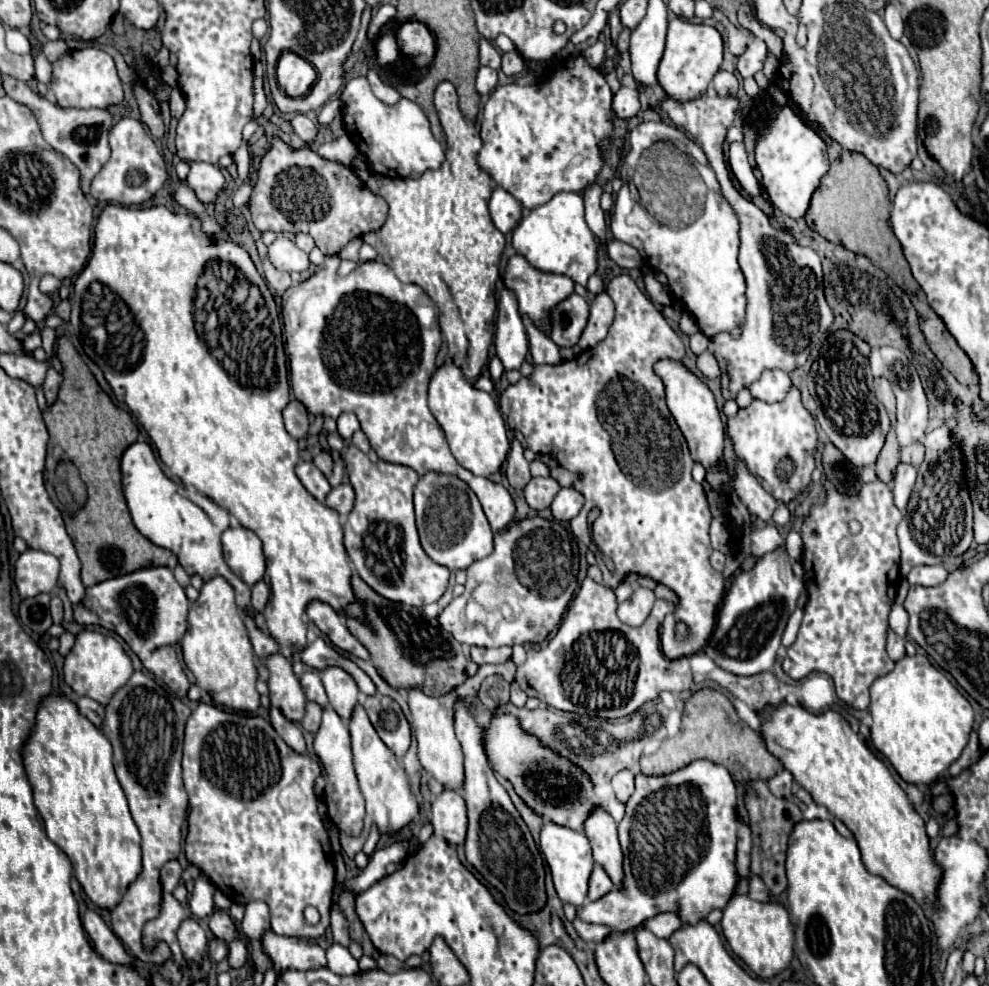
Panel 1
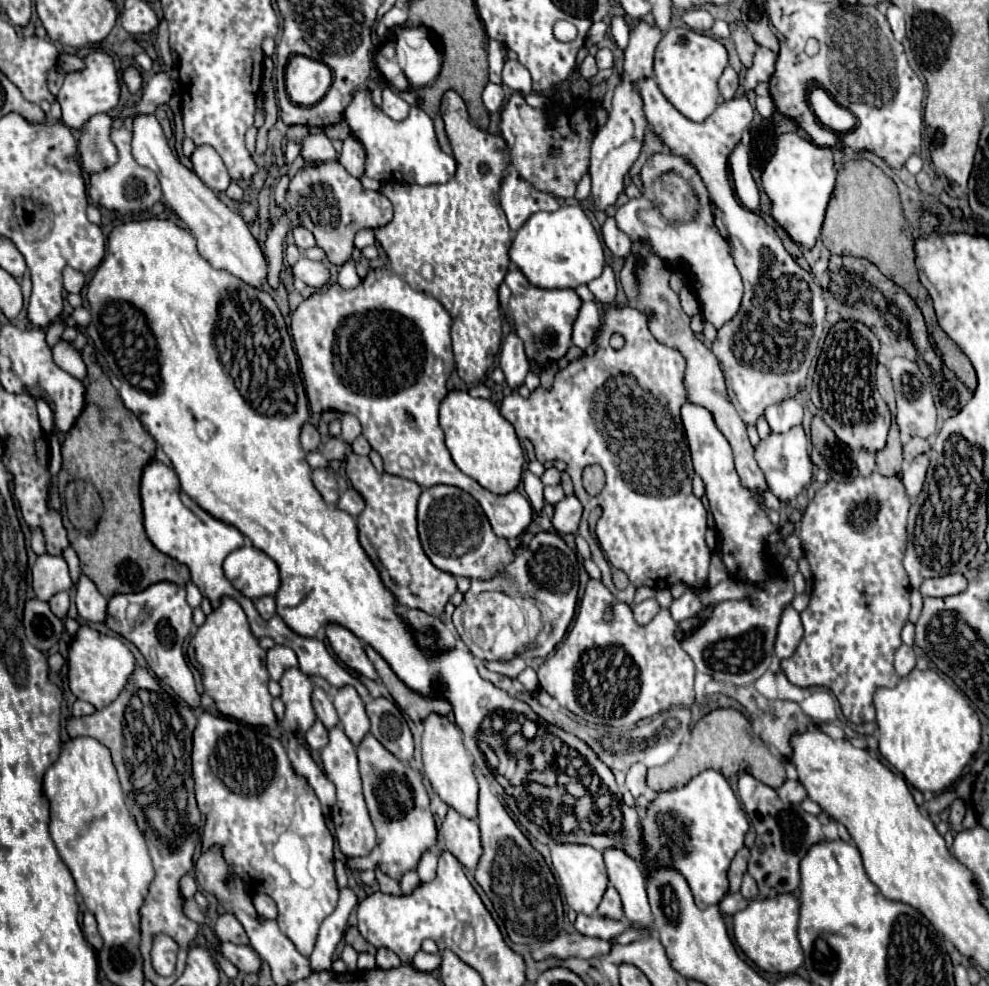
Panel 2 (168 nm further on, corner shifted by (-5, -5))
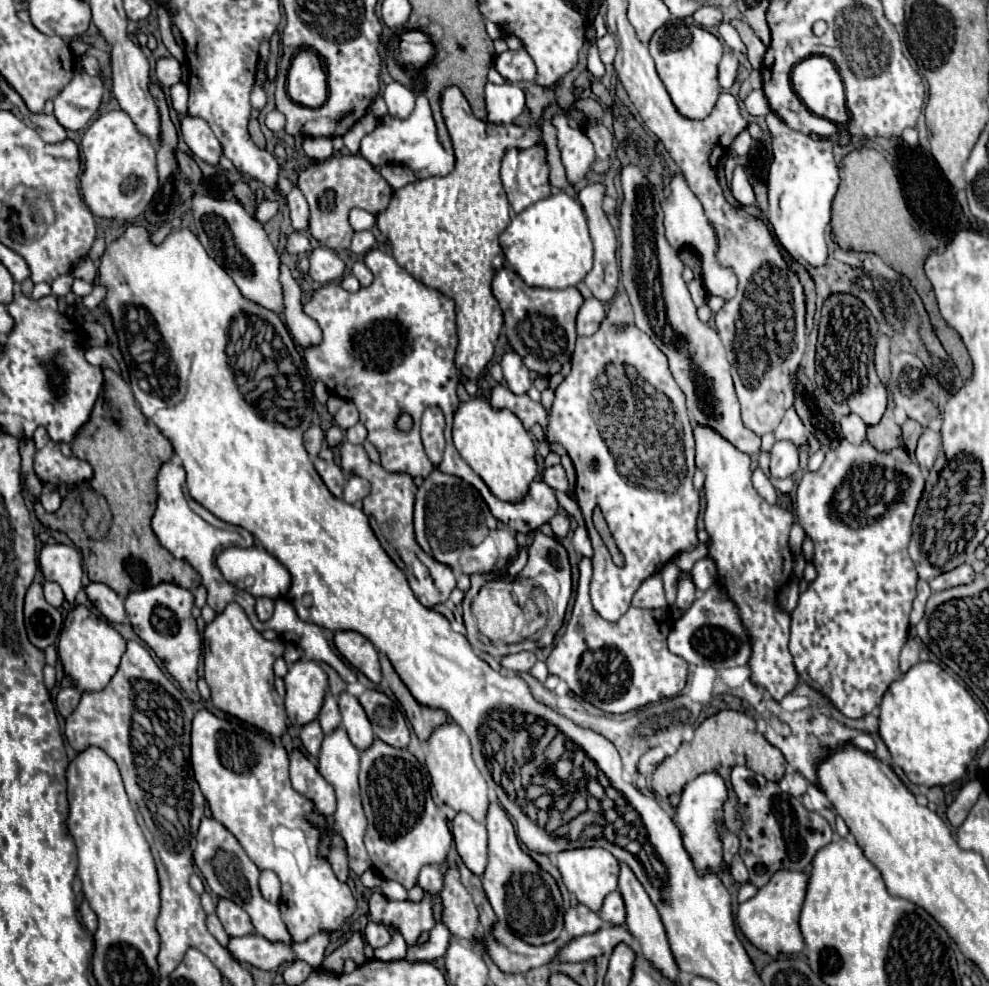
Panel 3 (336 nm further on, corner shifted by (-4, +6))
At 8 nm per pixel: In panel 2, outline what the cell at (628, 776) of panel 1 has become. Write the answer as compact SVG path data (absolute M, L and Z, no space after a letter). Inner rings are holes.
M633 764L631 770L629 770L629 774L627 774L627 788L631 790L631 794L633 794L635 798L639 798L641 794L647 792L645 776L647 776L645 764Z

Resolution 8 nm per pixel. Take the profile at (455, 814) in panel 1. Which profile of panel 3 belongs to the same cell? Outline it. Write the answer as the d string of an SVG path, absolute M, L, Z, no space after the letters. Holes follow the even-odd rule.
M460 811L452 821L452 835L462 861L472 873L482 875L486 869L486 825Z

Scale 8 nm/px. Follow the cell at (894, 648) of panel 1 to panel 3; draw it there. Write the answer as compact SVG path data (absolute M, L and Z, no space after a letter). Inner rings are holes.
M908 639L900 651L900 671L902 673L906 673L914 663L918 663L918 651L920 651L918 643L914 639Z

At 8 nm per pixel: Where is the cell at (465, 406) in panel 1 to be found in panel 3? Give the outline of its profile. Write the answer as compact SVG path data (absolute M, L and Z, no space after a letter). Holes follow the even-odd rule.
M472 397L454 413L452 439L460 457L482 477L488 489L502 501L518 501L538 475L536 449L530 433L508 409L494 409L486 397Z

